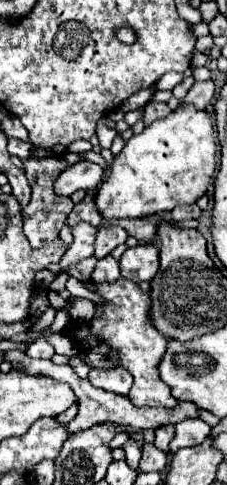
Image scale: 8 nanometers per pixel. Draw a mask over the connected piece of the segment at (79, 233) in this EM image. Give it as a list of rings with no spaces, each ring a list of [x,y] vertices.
[[[77,223],[77,227],[73,227],[73,243],[67,249],[67,253],[63,255],[63,259],[53,265],[47,267],[49,271],[57,273],[57,271],[67,271],[69,265],[85,259],[85,257],[93,257],[93,243],[95,243],[95,235],[97,235],[99,227],[93,227],[89,223]]]

